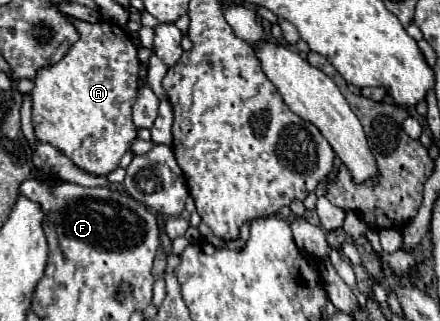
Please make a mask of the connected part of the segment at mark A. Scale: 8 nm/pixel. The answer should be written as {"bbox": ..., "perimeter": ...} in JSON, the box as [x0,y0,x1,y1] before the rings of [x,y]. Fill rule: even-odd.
{"bbox":[32,19,138,177],"perimeter":[[[78,19],[70,21],[80,31],[80,39],[72,45],[68,55],[52,67],[40,69],[36,73],[34,91],[32,91],[32,127],[38,141],[48,141],[52,147],[60,149],[78,169],[86,173],[106,177],[118,169],[118,161],[128,151],[128,145],[136,139],[136,127],[132,123],[132,105],[138,91],[138,59],[136,47],[130,41],[130,35],[122,31],[116,23],[84,23]]]}

